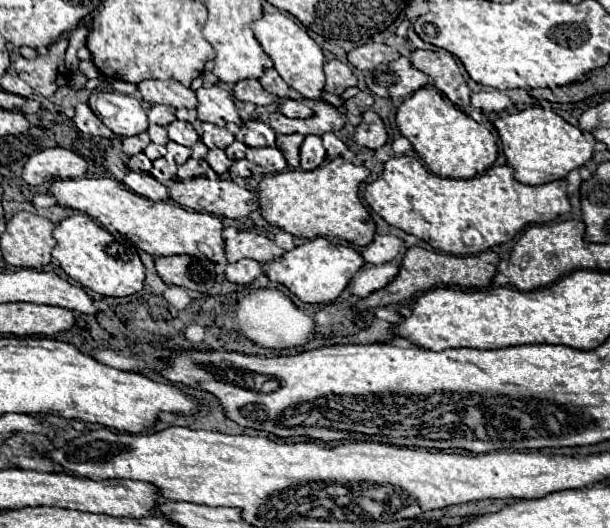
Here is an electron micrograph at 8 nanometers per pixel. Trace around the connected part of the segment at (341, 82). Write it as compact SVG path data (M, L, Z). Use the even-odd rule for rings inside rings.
M337 59L327 61L323 71L325 71L325 77L327 77L327 83L325 83L325 91L327 91L327 93L341 95L345 87L357 85L357 79L355 79L355 75L351 73L351 69L349 69L347 65L343 65L341 61L337 61Z

